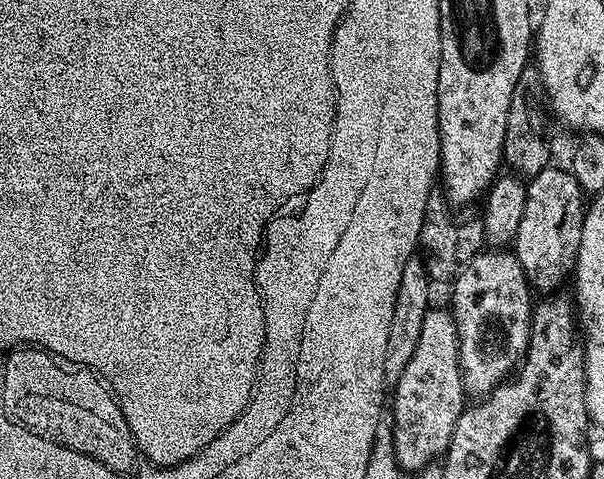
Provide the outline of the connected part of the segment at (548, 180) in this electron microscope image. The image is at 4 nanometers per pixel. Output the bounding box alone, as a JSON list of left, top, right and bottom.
[513,168,585,291]

